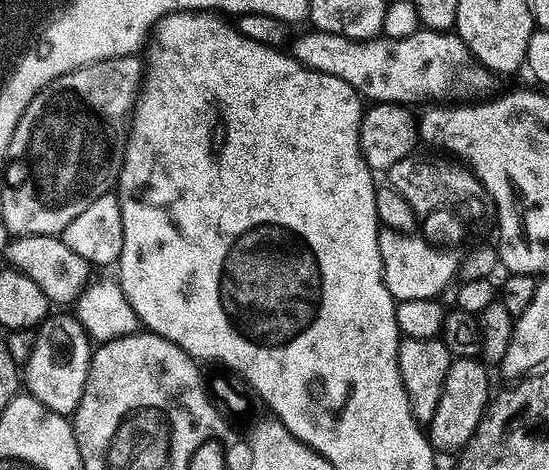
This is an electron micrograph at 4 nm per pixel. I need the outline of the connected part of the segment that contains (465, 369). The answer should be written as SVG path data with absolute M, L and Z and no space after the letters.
M456 356L448 363L444 382L440 385L440 394L434 400L432 419L426 429L427 441L432 443L433 451L459 451L480 428L480 420L485 417L488 398L488 370L479 357Z

